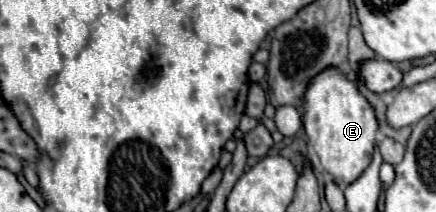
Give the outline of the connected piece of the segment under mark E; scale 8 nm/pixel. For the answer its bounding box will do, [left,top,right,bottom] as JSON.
[302,73,378,185]

